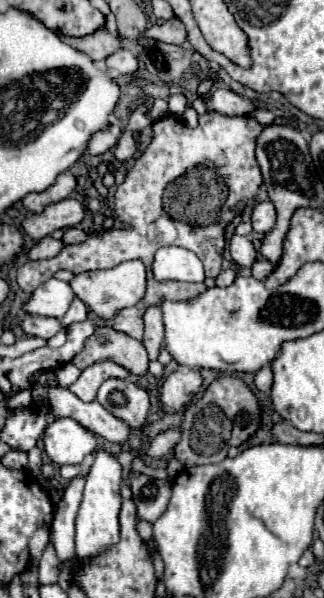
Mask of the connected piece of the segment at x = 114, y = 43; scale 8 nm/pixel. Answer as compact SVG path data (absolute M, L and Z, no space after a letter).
M100 28L100 32L94 32L92 36L82 36L82 38L64 38L62 40L66 44L72 44L74 48L80 48L82 52L86 52L88 56L92 56L92 60L106 60L112 52L116 52L122 46L120 36L110 34L106 28Z

